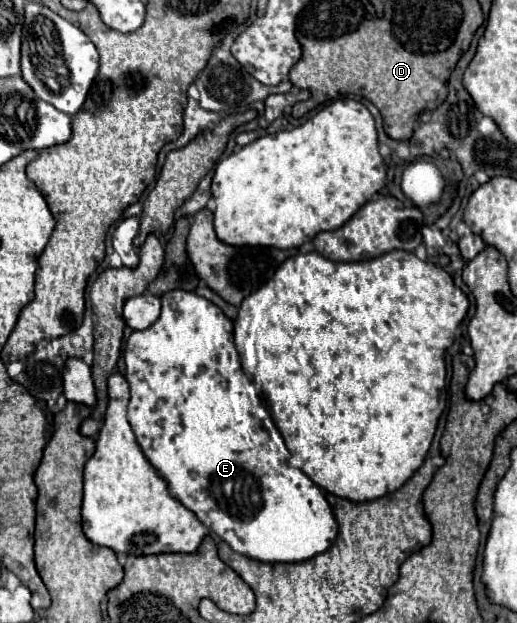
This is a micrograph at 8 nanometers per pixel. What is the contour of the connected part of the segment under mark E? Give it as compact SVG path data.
M168 291L164 295L160 295L160 303L162 303L162 313L158 317L158 321L154 325L150 325L144 331L134 331L128 341L126 341L126 351L124 351L124 361L126 361L126 371L124 377L130 385L130 405L128 405L128 421L132 425L132 431L138 439L138 445L142 447L144 455L148 457L148 461L156 467L156 471L166 479L170 493L184 503L184 507L188 507L190 511L196 513L196 517L208 527L212 529L220 539L224 539L234 551L256 559L256 561L266 561L266 563L296 563L296 561L306 561L312 559L314 555L326 551L338 533L338 523L334 519L332 513L332 505L328 501L326 495L332 495L324 489L320 489L316 483L312 483L312 479L302 471L304 461L298 455L290 455L282 435L278 433L274 421L268 411L268 407L264 405L260 393L256 391L254 383L249 377L244 375L242 365L240 365L240 357L238 351L234 347L234 335L232 335L232 321L222 313L220 307L216 307L212 301L190 293L190 291Z

